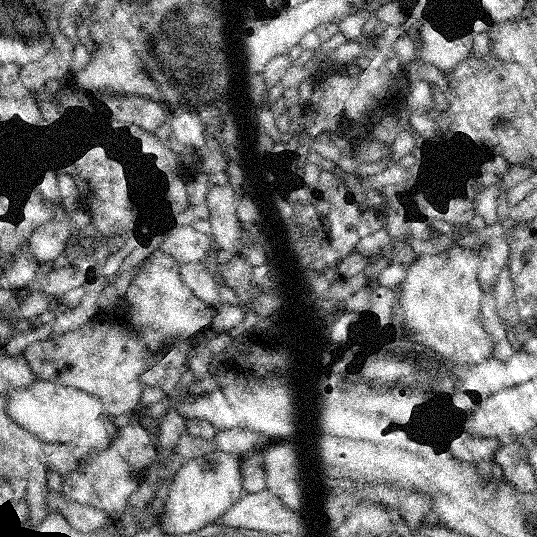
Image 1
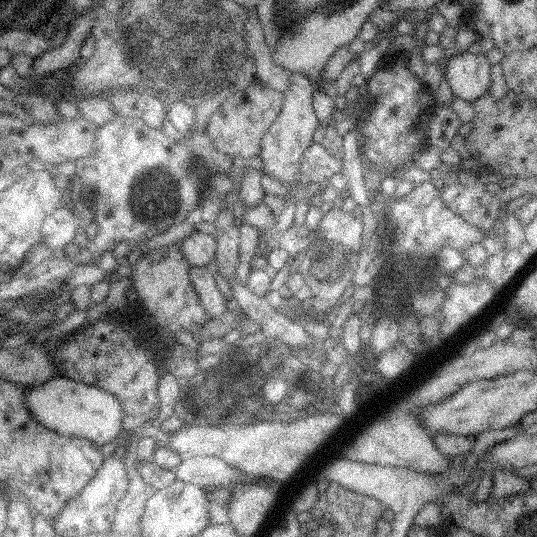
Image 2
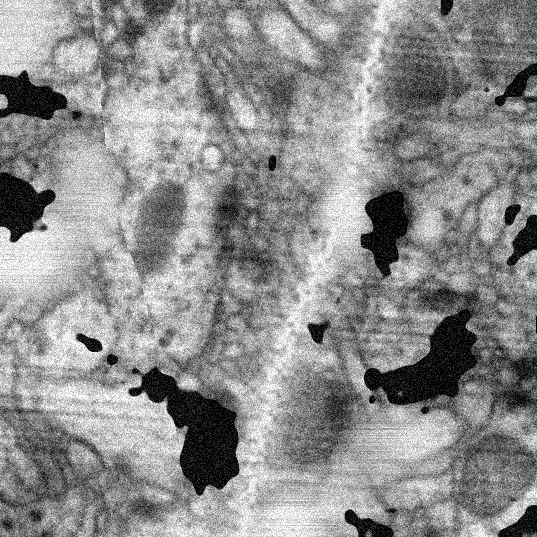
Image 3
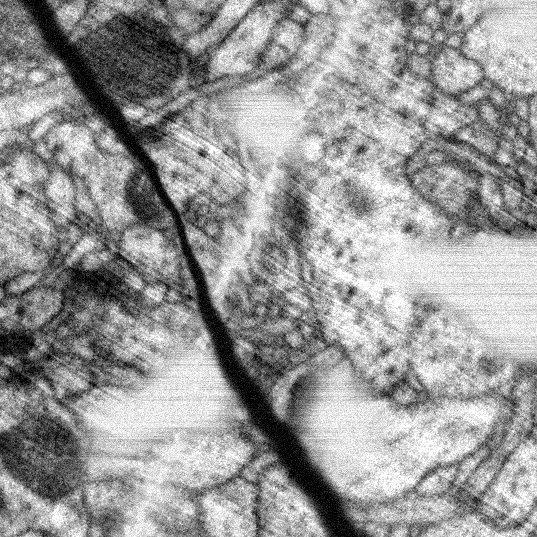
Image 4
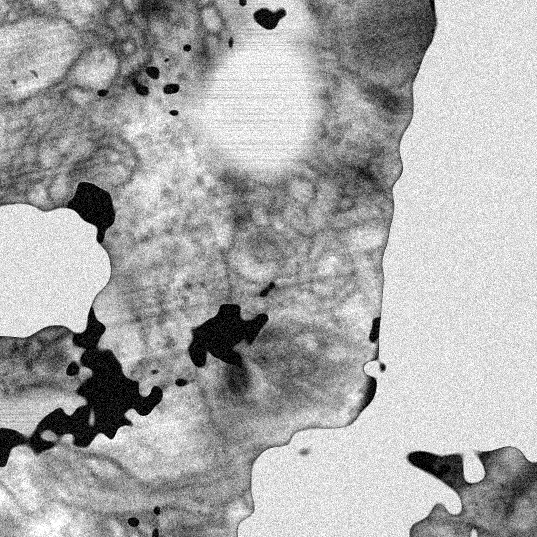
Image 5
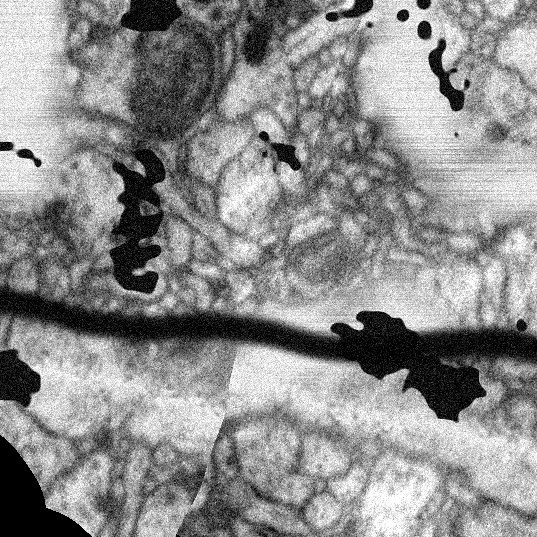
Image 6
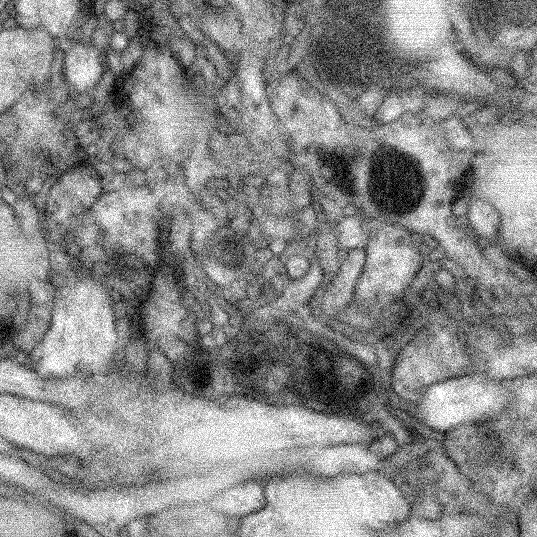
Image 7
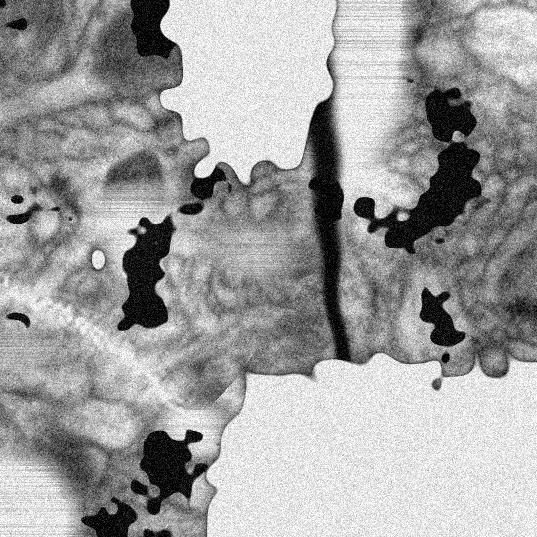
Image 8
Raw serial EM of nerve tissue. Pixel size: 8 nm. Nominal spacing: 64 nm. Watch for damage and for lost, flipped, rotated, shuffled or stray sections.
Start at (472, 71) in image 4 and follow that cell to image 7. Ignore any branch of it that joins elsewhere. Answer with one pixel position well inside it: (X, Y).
(83, 70)

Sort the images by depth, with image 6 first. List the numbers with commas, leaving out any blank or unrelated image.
6, 1, 2, 7, 8, 5, 4, 3

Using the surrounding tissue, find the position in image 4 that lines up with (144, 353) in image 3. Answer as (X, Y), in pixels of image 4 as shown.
(378, 378)

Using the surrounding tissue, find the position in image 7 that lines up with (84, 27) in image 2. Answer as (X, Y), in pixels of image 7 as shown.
(458, 22)

